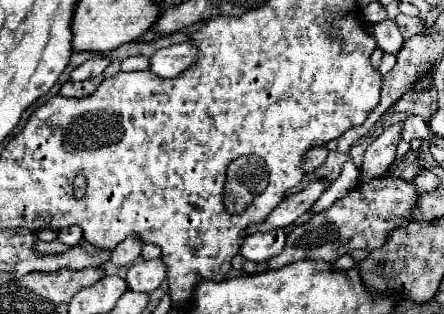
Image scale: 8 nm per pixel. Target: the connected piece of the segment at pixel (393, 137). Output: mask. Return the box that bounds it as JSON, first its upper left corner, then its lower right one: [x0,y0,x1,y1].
[361,122,403,180]

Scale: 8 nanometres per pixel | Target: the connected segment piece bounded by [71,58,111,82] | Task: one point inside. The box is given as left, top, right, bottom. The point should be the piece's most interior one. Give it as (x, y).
(94, 67)

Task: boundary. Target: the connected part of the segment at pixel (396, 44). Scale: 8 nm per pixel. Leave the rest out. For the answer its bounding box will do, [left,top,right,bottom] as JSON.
[367,20,403,54]

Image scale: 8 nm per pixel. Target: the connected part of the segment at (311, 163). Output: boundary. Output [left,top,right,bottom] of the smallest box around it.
[305,148,327,172]

